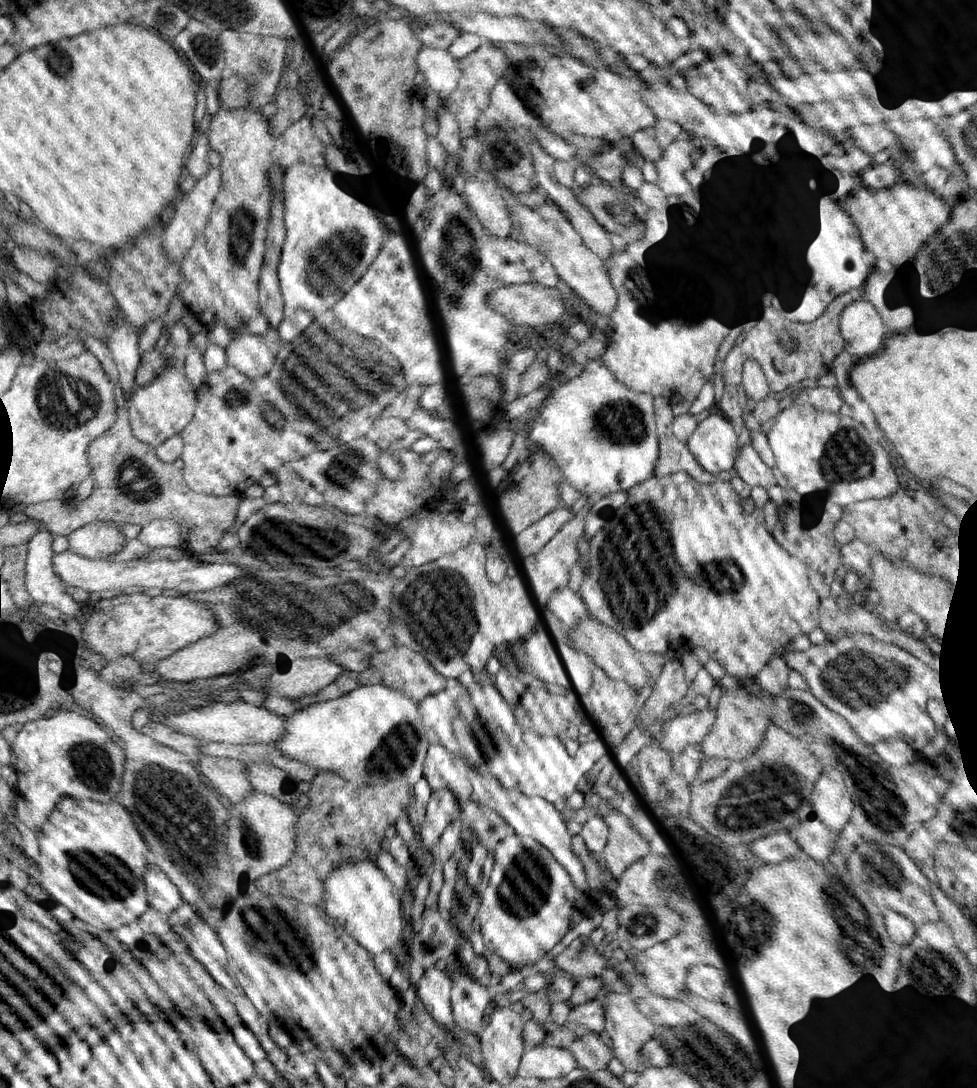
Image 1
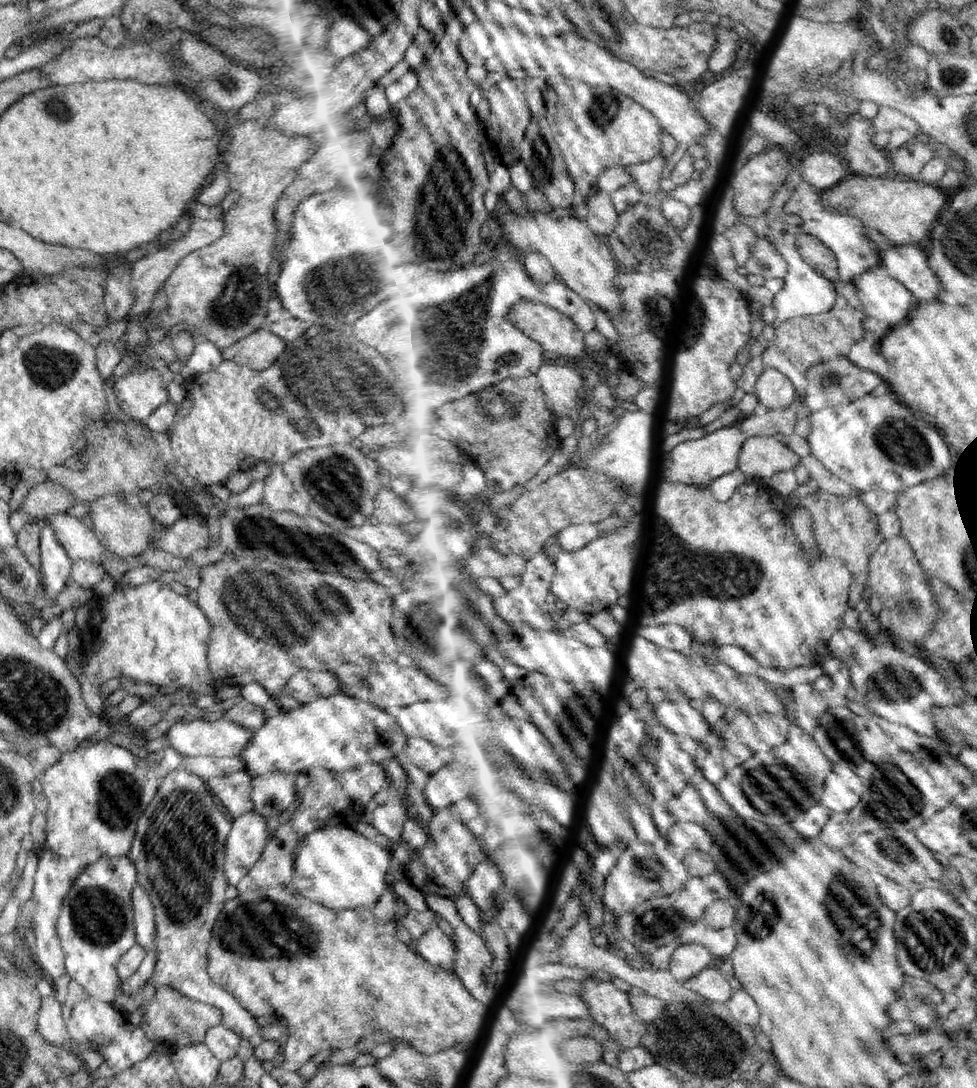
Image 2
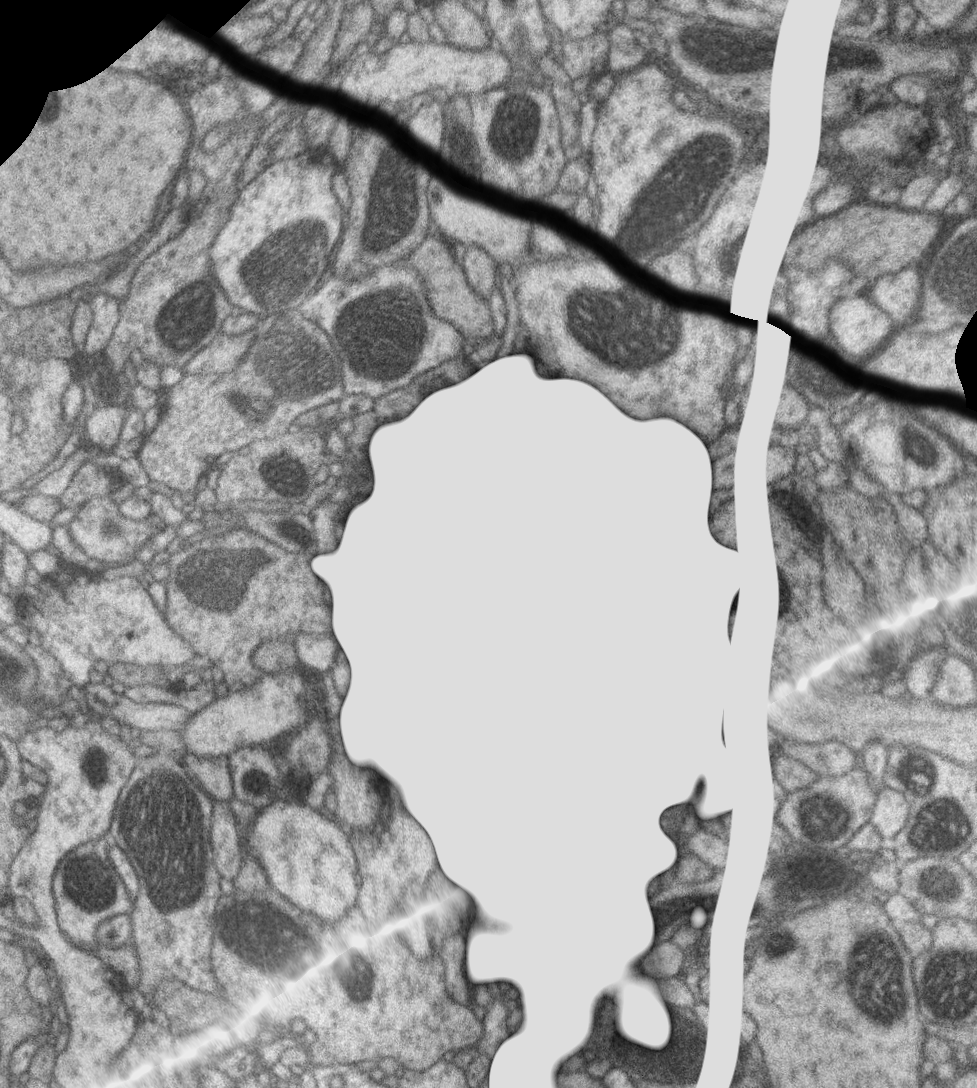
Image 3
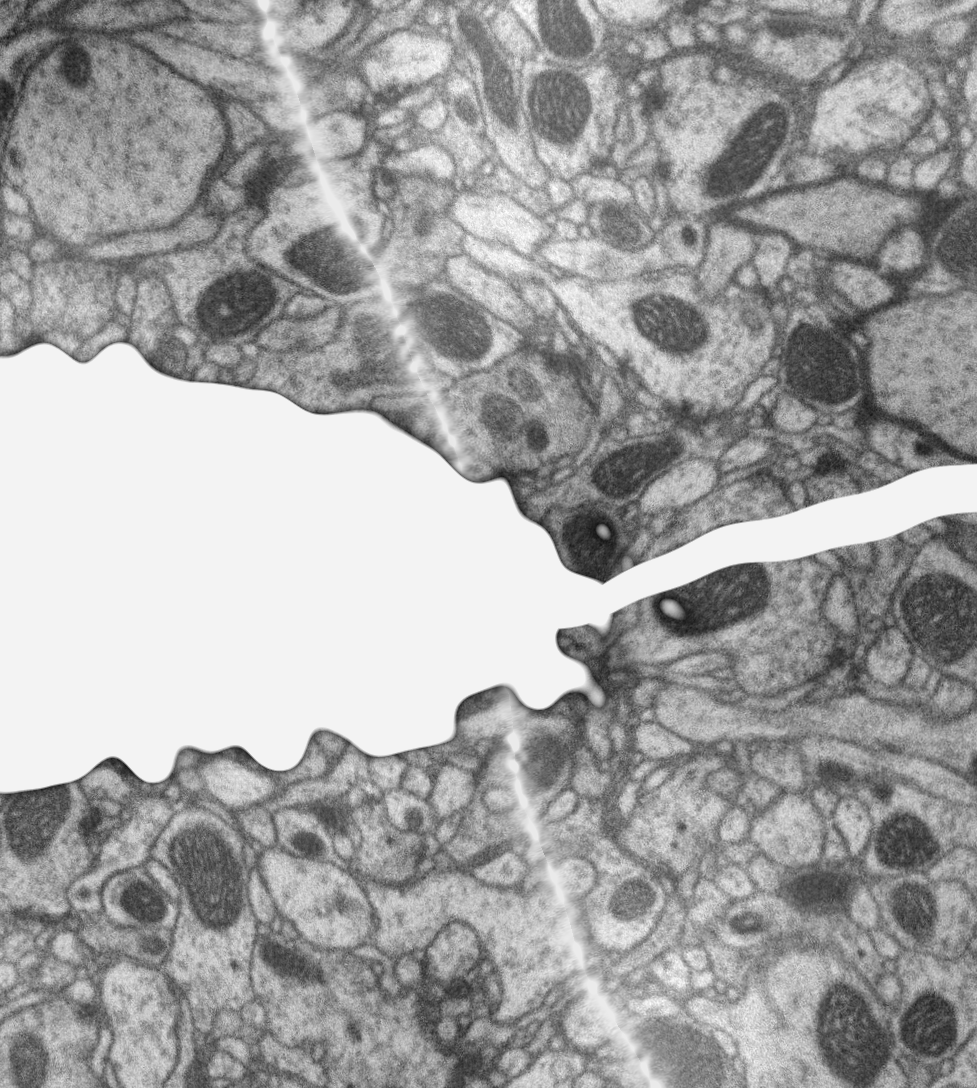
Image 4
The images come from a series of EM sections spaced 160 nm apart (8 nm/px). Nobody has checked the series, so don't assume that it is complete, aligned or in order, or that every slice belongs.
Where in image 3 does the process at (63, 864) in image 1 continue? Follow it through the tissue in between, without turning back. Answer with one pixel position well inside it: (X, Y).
(97, 881)

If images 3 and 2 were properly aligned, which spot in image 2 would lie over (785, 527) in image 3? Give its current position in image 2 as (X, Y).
(760, 514)

